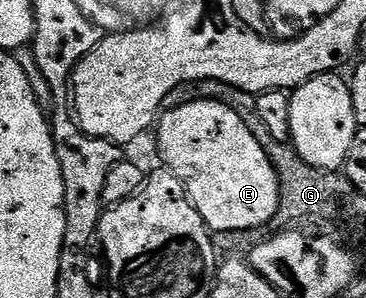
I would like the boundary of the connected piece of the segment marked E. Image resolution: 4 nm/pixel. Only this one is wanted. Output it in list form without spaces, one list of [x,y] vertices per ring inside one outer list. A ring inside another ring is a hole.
[[[214,100],[181,102],[178,108],[167,112],[160,117],[155,128],[162,162],[164,167],[175,174],[175,178],[179,178],[179,182],[183,182],[185,195],[209,227],[210,233],[249,232],[252,228],[263,227],[264,224],[272,225],[273,216],[281,201],[279,182],[263,146],[259,146],[255,134],[251,134],[251,130],[243,126],[243,118],[239,118],[235,110]]]

